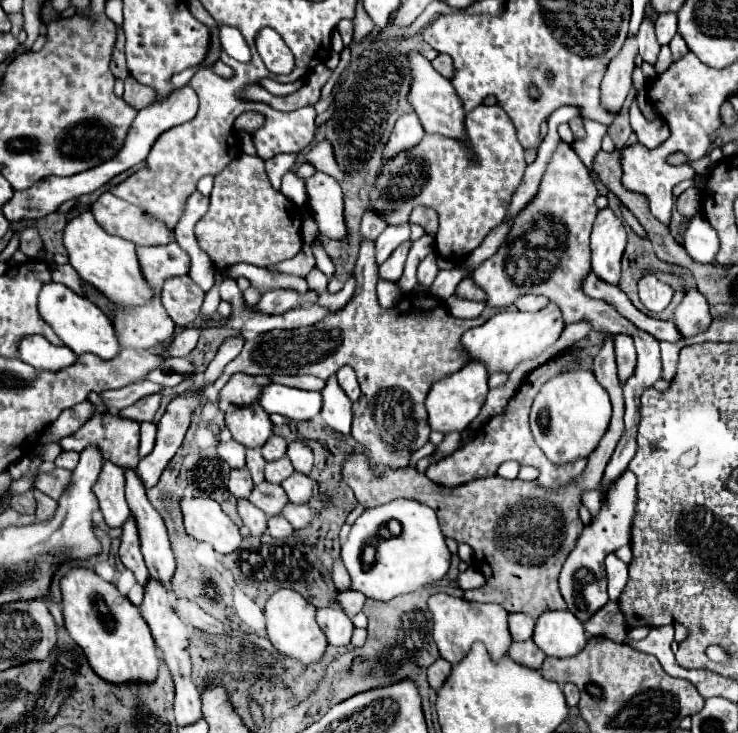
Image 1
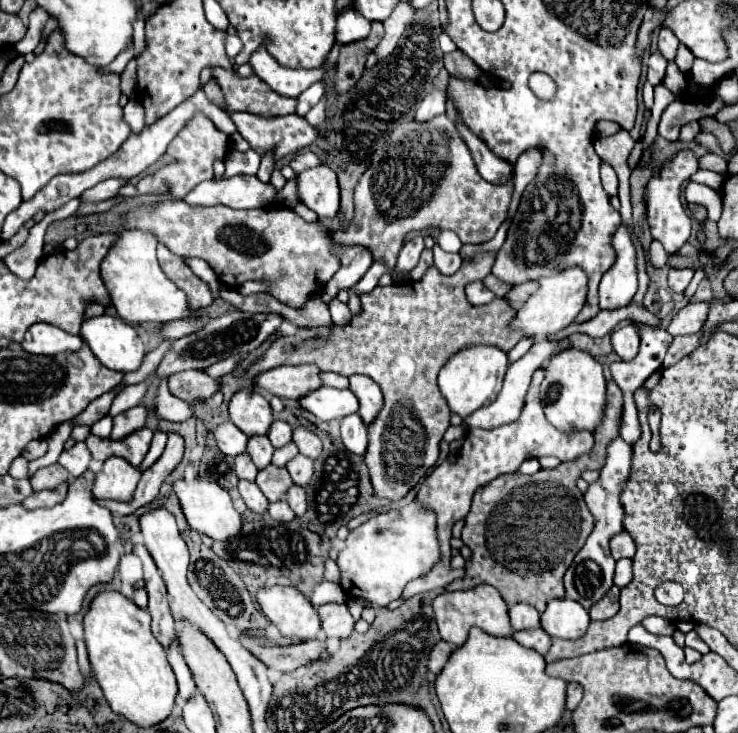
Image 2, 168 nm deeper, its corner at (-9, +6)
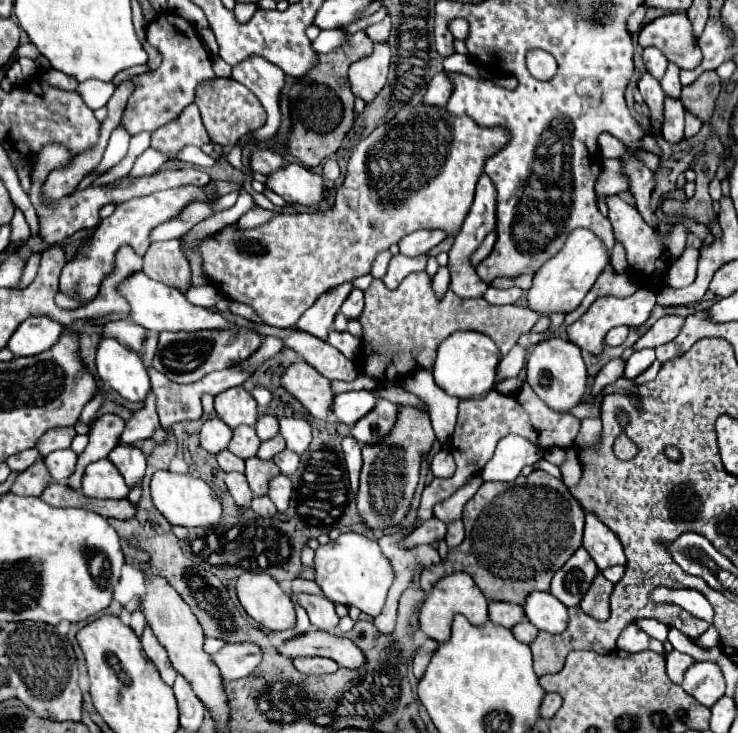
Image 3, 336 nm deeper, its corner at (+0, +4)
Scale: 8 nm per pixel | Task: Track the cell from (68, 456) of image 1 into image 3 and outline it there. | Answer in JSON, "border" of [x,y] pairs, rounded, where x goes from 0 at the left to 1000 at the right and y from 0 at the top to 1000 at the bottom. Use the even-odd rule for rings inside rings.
{"border":[[[96,611],[75,614],[61,625],[61,636],[64,636],[72,658],[77,658],[77,660],[88,658],[88,652],[93,652],[93,647],[99,647],[102,630],[104,630],[104,619]]]}

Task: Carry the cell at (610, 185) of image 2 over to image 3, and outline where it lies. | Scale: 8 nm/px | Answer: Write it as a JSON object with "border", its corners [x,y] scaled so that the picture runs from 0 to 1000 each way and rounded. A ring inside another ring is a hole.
{"border":[[[825,267],[822,281],[825,281],[825,300],[828,300],[828,308],[831,308],[833,327],[839,333],[844,333],[844,338],[850,344],[850,360],[855,366],[858,385],[866,393],[896,396],[901,390],[901,379],[904,379],[907,363],[928,341],[928,330],[931,330],[931,319],[934,319],[931,308],[928,306],[909,306],[909,314],[904,319],[896,319],[893,314],[888,314],[885,308],[879,308],[869,297],[869,292],[863,289],[860,281],[852,281],[839,267]]]}

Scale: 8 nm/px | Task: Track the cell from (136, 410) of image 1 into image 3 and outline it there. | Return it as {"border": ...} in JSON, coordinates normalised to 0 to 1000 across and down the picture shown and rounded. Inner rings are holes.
{"border":[[[142,565],[126,576],[126,584],[121,589],[121,606],[104,622],[102,644],[88,655],[88,660],[93,666],[99,666],[99,668],[110,666],[110,649],[112,649],[115,638],[129,628],[142,625],[156,611],[159,598],[167,589],[167,584],[169,584],[169,573],[156,565]]]}

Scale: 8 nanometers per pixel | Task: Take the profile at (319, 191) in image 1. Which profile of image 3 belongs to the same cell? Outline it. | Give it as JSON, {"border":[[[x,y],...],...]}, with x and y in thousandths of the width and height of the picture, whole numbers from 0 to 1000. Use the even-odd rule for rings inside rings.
{"border":[[[400,221],[364,237],[362,256],[383,267],[389,278],[427,281],[438,270],[438,243]]]}

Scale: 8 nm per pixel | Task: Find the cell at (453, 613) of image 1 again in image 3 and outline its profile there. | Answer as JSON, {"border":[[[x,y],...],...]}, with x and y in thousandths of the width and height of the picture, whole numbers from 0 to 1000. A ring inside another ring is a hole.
{"border":[[[630,780],[608,783],[587,799],[587,805],[579,810],[579,816],[570,824],[568,838],[565,838],[568,859],[573,859],[581,870],[587,870],[592,876],[606,876],[608,865],[611,865],[611,846],[617,838],[633,840],[633,846],[641,849],[644,854],[652,854],[660,846],[660,819],[652,810],[652,805],[646,805],[646,797],[641,794],[641,789],[636,789],[636,783],[630,783]]]}

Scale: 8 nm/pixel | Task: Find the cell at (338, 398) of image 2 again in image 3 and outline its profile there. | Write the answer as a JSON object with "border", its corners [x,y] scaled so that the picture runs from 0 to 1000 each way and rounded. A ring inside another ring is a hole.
{"border":[[[467,535],[457,538],[451,546],[451,570],[465,578],[481,578],[495,565],[500,565],[511,551],[511,540],[505,535]]]}

